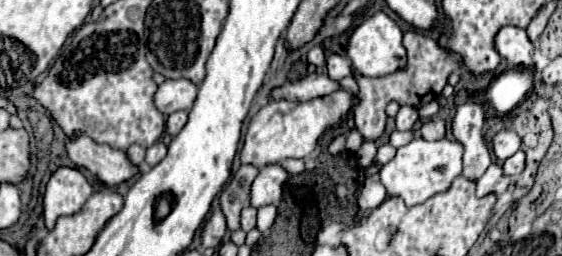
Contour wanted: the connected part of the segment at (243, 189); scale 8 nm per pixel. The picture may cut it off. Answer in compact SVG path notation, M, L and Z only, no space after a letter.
M241 165L239 171L233 175L233 179L227 183L227 187L219 195L221 209L225 213L227 227L229 227L231 233L237 231L239 225L241 225L239 223L241 209L251 203L251 183L257 177L257 173L259 173L259 167Z

